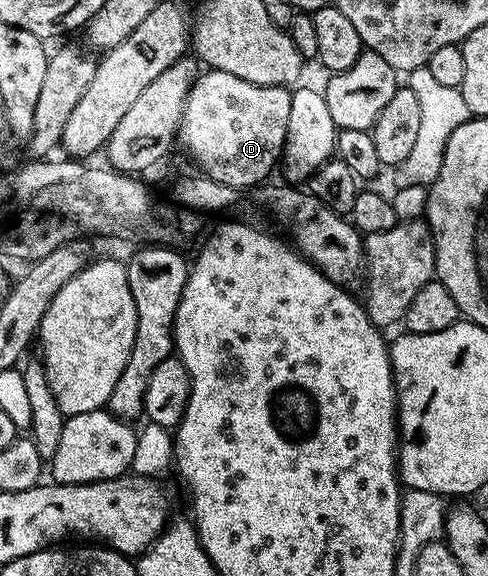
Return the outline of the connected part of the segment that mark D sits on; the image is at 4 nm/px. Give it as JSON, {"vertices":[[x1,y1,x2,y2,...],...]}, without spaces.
{"vertices":[[218,69,202,72,189,89,185,100,185,114,177,128,176,140,189,152,200,172,238,191,248,185,257,185,272,169,278,168,281,152,287,139,287,118,291,116,292,92,283,85,256,85,239,79,239,75,227,75]]}

